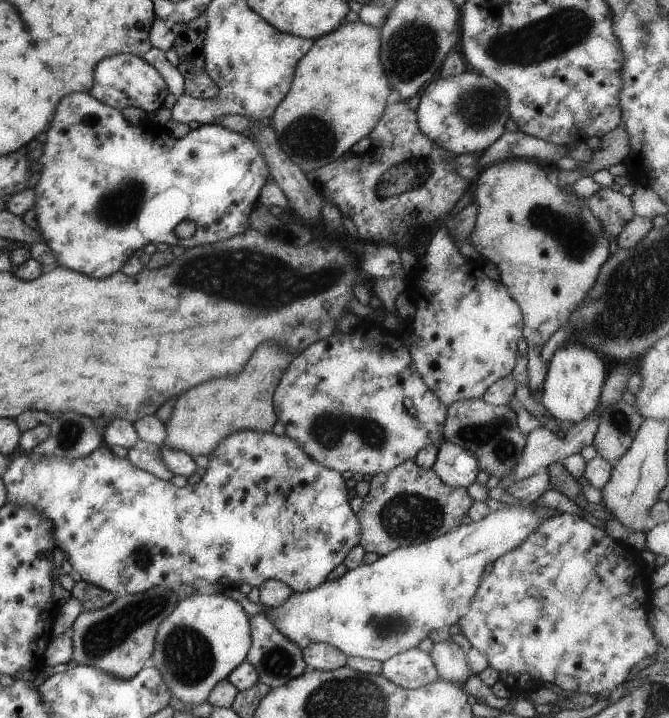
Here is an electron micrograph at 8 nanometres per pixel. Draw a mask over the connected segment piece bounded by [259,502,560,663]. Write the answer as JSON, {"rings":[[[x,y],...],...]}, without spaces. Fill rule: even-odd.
{"rings":[[[535,502],[523,505],[504,506],[500,510],[489,512],[479,521],[460,524],[432,540],[395,548],[372,564],[349,569],[341,578],[325,581],[307,592],[291,593],[287,602],[277,608],[267,609],[259,605],[267,611],[266,618],[273,622],[273,626],[287,640],[297,644],[299,649],[311,642],[321,642],[337,648],[346,656],[374,659],[383,663],[403,650],[416,647],[432,630],[447,629],[460,620],[477,589],[485,565],[519,546],[543,520],[549,520],[560,513],[550,507],[538,506]]]}

